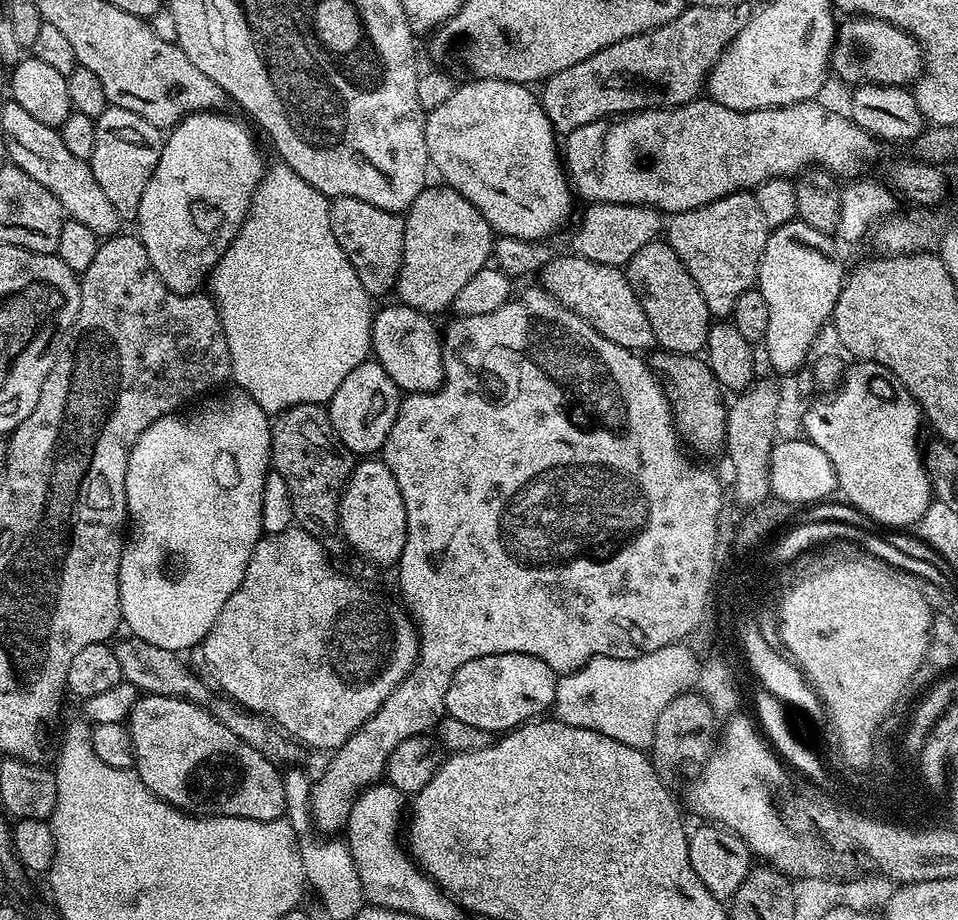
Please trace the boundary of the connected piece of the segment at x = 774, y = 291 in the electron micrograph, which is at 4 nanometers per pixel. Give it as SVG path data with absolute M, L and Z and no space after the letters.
M798 218L769 231L756 278L762 298L766 298L770 306L770 323L766 325L762 347L768 351L773 373L787 374L786 372L798 371L803 366L816 335L823 330L824 324L826 328L832 319L832 311L846 279L846 267L844 268L843 262L840 261L840 252L832 245L832 239L829 233L814 230L814 226L806 226L806 222Z

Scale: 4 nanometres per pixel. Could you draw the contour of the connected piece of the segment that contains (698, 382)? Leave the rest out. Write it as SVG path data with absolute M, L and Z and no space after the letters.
M663 350L653 351L652 354L650 367L664 389L679 439L685 445L688 443L696 452L716 452L719 448L721 451L725 447L724 431L728 421L728 410L726 399L724 400L725 393L714 378L707 359L699 355L684 355Z

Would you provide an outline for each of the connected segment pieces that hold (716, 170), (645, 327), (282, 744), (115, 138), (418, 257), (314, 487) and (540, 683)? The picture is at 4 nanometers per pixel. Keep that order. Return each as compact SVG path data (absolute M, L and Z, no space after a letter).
M697 98L688 104L680 104L676 108L651 107L643 112L634 112L621 115L613 119L612 124L604 132L604 124L599 120L590 122L586 126L578 126L572 132L567 133L565 142L562 144L562 160L566 165L567 175L570 177L571 187L575 195L584 199L584 202L595 202L597 204L643 204L650 208L655 208L664 214L675 214L694 210L698 206L706 206L723 196L729 196L731 192L742 192L754 190L762 182L767 180L778 180L781 178L792 178L813 166L819 166L825 172L831 172L837 178L856 178L867 164L872 164L879 154L881 145L866 130L862 130L847 115L840 112L831 112L828 108L823 108L816 100L805 100L802 104L787 104L781 108L759 108L749 112L739 112L730 110L711 98Z
M571 254L572 256L553 255L542 269L544 276L543 291L552 299L578 314L598 334L610 338L610 342L618 342L618 346L641 350L651 349L656 344L650 321L646 318L646 311L642 302L631 289L630 282L620 268L606 266L598 262L590 262L585 256Z
M127 639L115 645L116 657L122 666L123 679L135 686L141 693L150 696L173 696L179 700L189 700L195 704L206 705L213 716L218 717L227 728L234 730L234 734L238 734L242 742L254 746L254 750L262 753L267 760L281 762L280 760L295 758L297 745L263 716L257 716L255 712L241 708L239 704L220 694L209 702L207 686L180 661L183 659L177 653L162 650L158 646L150 646L150 642L145 640Z
M111 106L101 116L95 117L95 122L94 154L90 161L94 178L98 178L98 186L102 186L106 198L110 198L121 218L135 217L142 202L142 190L146 190L146 182L150 182L150 174L154 174L154 166L158 166L165 133L146 122L146 118Z
M445 184L427 185L404 214L403 230L403 265L400 267L399 278L394 289L397 299L408 308L417 309L428 315L444 308L449 309L458 290L478 274L478 270L489 267L494 256L494 233L490 222L482 218L482 214L462 194Z
M295 404L293 408L288 408L275 417L272 424L270 464L274 471L286 478L286 486L290 486L290 498L296 515L295 523L317 538L324 538L327 532L335 533L340 523L340 496L352 476L354 454L338 438L325 405Z
M495 652L466 662L454 674L444 703L447 715L458 718L489 734L507 734L553 707L557 673L542 662L521 652Z

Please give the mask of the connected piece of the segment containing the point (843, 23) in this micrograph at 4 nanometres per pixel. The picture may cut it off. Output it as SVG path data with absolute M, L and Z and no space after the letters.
M853 15L839 21L836 44L832 48L831 71L851 86L862 84L895 84L908 86L921 75L922 53L919 44L888 20L873 20L871 16Z

